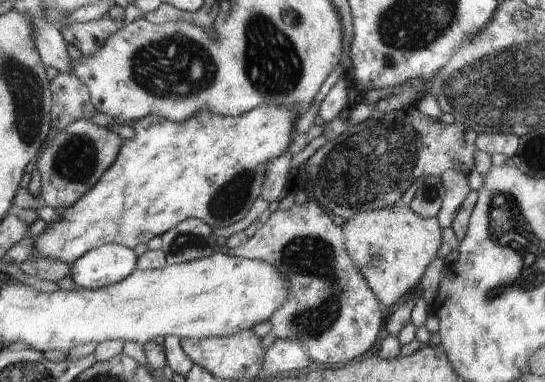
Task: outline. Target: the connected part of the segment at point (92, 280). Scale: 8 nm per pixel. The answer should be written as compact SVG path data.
M117 243L102 244L75 261L71 278L79 288L97 290L124 281L136 272L133 249Z

